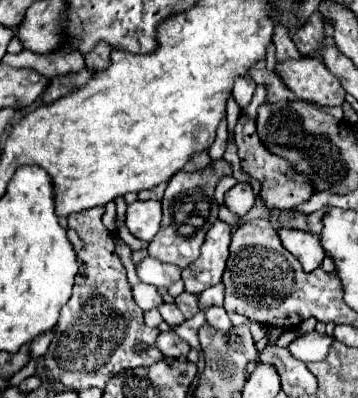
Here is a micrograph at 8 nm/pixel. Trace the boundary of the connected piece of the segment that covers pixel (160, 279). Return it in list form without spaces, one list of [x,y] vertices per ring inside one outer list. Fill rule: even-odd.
[[[147,256],[137,264],[137,276],[145,284],[153,284],[157,288],[159,286],[167,288],[181,278],[181,270],[173,264],[165,264],[165,262],[159,262],[159,260]]]

